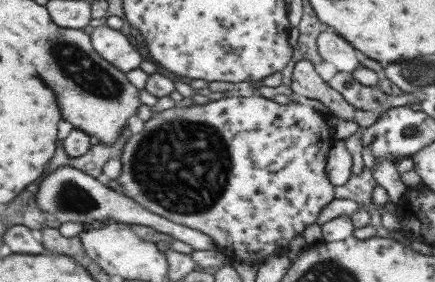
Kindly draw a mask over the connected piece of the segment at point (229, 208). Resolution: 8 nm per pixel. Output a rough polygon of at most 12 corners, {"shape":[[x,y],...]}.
{"shape":[[250,92],[144,121],[124,195],[261,264],[334,199],[330,119]]}

